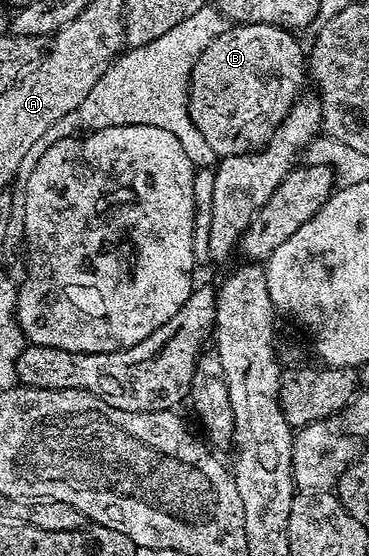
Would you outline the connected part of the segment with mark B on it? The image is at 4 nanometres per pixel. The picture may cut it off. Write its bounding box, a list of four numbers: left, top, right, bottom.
[189,24,307,155]

